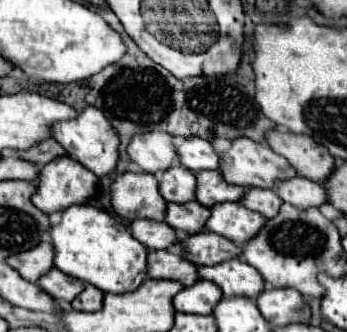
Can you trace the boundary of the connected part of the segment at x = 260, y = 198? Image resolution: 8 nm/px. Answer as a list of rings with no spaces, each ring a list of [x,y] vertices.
[[[248,189],[240,203],[246,205],[248,209],[260,211],[264,217],[272,219],[272,217],[276,217],[276,211],[280,211],[280,205],[284,201],[274,191],[268,191],[268,189]]]

